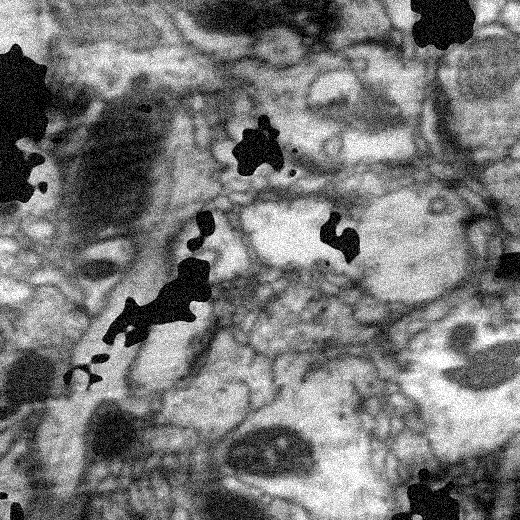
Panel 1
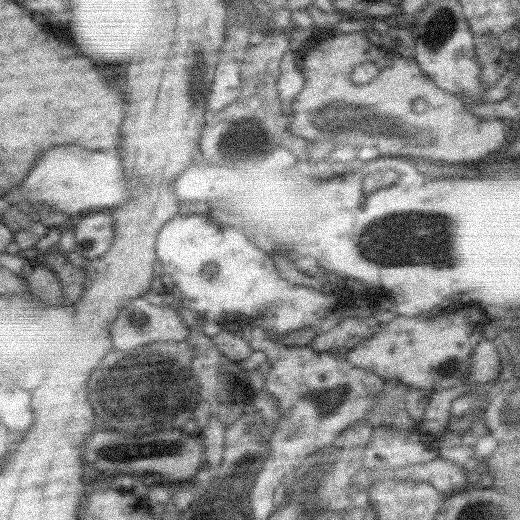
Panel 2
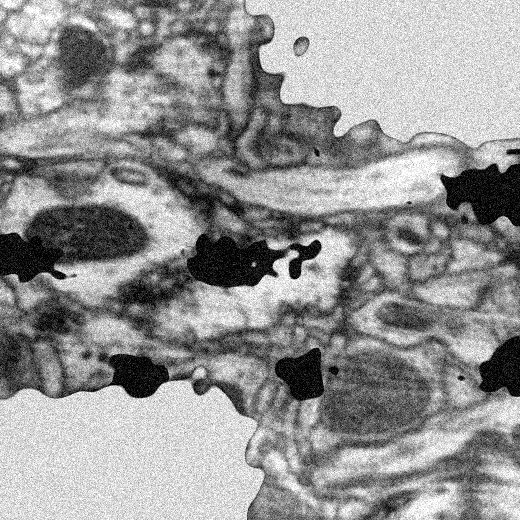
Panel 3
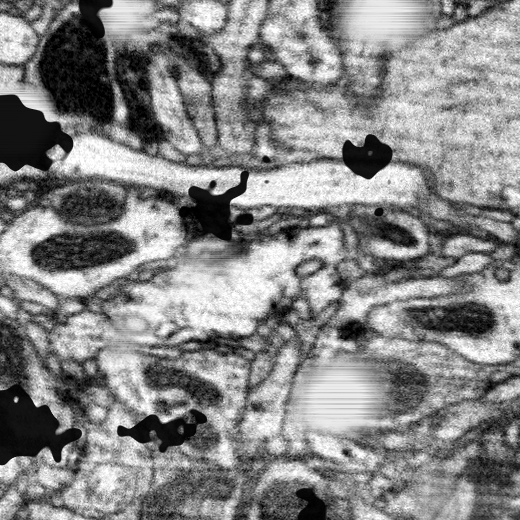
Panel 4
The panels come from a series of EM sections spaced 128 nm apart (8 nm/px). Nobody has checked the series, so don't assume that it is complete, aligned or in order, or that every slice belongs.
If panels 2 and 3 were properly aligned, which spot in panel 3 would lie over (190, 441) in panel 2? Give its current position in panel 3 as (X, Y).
(321, 454)

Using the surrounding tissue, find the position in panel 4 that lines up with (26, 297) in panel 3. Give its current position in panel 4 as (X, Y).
(19, 297)

